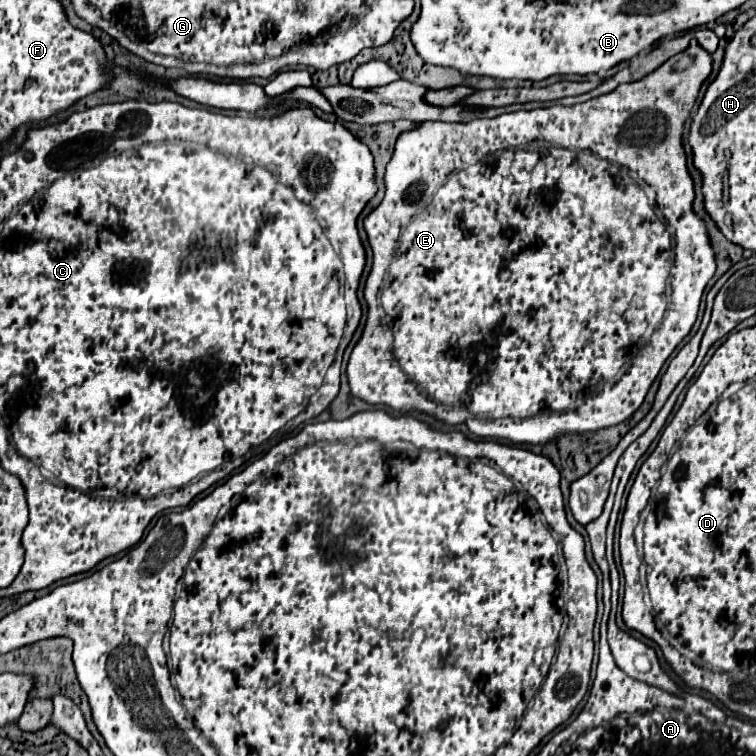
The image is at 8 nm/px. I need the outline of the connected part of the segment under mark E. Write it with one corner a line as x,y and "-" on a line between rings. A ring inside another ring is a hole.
691,40
687,50
671,56
665,64
661,64
655,72
649,72
645,78
629,84
619,84
613,92
591,98
583,104
555,104
549,108
535,108
531,112
519,110
511,114
501,114
491,120
471,120
467,124
423,122
419,128
403,132
397,140
391,164
385,172
387,194
383,202
363,222
369,244
373,248
373,268
365,286
365,300
369,304
367,324
363,330
363,338
353,348
347,366
353,396
369,404
385,404
399,412
421,410
445,424
467,424
469,430
479,438
505,439
515,444
545,444
561,434
593,432
627,420
641,406
663,362
689,334
697,318
705,286
715,274
715,254
705,224
695,216
691,206
695,190
681,144
683,124
691,112
691,106
695,104
701,84
709,74
711,56
697,44
697,40
-
631,172
639,172
639,180
643,180
649,190
655,192
655,202
663,218
659,218
649,206
647,194
629,176
-
413,186
435,186
433,200
429,204
421,202
421,196
413,196

